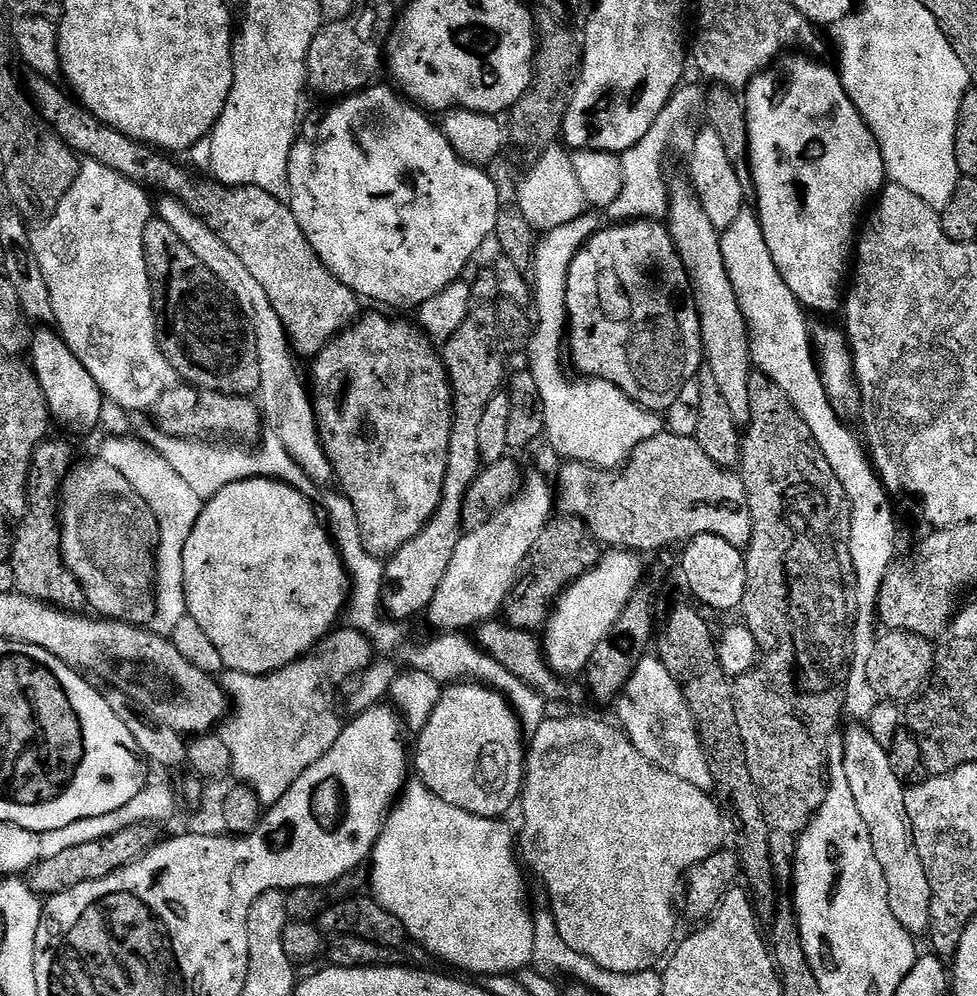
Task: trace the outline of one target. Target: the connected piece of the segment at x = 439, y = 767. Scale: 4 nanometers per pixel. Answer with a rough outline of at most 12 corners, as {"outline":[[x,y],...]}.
{"outline":[[475,682],[441,691],[414,772],[470,814],[524,787],[522,721]]}

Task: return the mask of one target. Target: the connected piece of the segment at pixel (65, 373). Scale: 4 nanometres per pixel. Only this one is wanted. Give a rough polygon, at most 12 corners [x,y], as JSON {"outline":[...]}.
{"outline":[[42,326],[30,366],[49,415],[80,436],[106,397],[57,331]]}

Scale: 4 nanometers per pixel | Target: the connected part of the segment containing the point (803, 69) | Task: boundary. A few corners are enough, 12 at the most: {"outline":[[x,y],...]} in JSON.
{"outline":[[781,55],[743,89],[770,258],[832,312],[880,147],[839,71]]}

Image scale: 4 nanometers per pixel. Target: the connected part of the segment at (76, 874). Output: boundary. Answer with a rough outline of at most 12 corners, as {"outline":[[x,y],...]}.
{"outline":[[155,824],[73,846],[26,874],[35,896],[98,882],[156,847]]}

